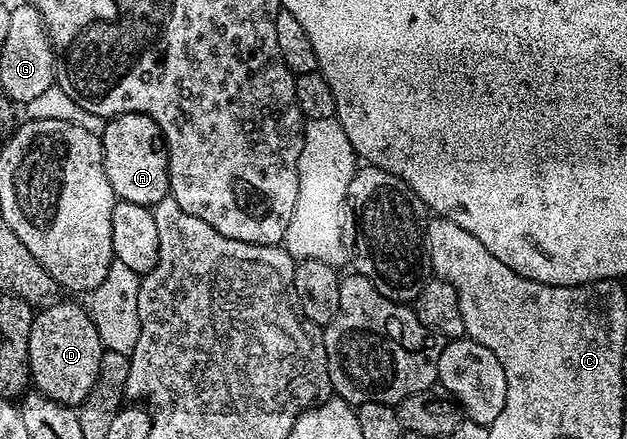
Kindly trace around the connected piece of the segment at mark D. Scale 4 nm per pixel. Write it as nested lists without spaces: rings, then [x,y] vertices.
[[[55,301],[39,310],[32,321],[32,333],[28,337],[28,357],[30,358],[30,377],[33,386],[41,394],[52,401],[77,408],[79,403],[92,393],[92,385],[96,385],[96,377],[100,373],[100,361],[104,348],[98,330],[90,312],[78,303],[61,303]]]

